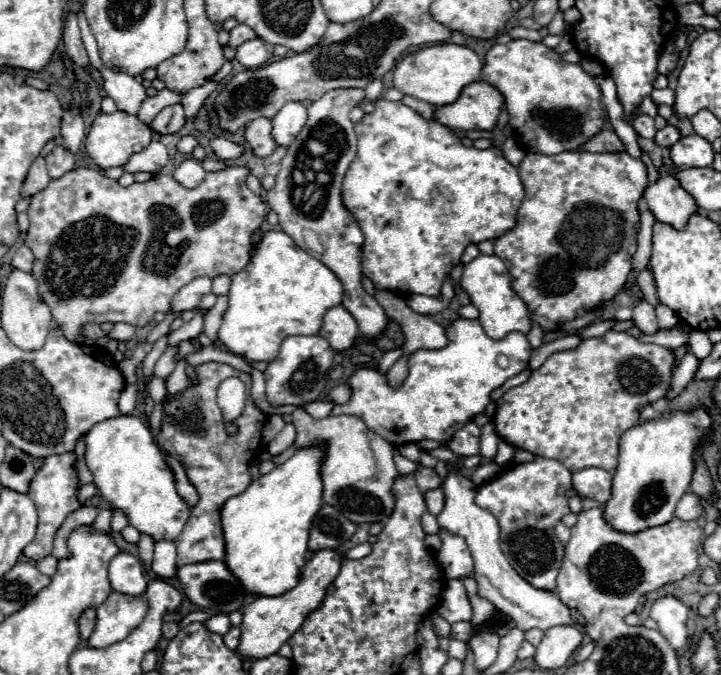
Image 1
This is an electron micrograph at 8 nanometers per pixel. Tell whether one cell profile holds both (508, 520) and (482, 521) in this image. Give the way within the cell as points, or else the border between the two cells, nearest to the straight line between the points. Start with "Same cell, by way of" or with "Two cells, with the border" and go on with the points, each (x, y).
Two cells, with the border (477, 486), (476, 505), (486, 509), (496, 518), (499, 525), (501, 550), (508, 560)

